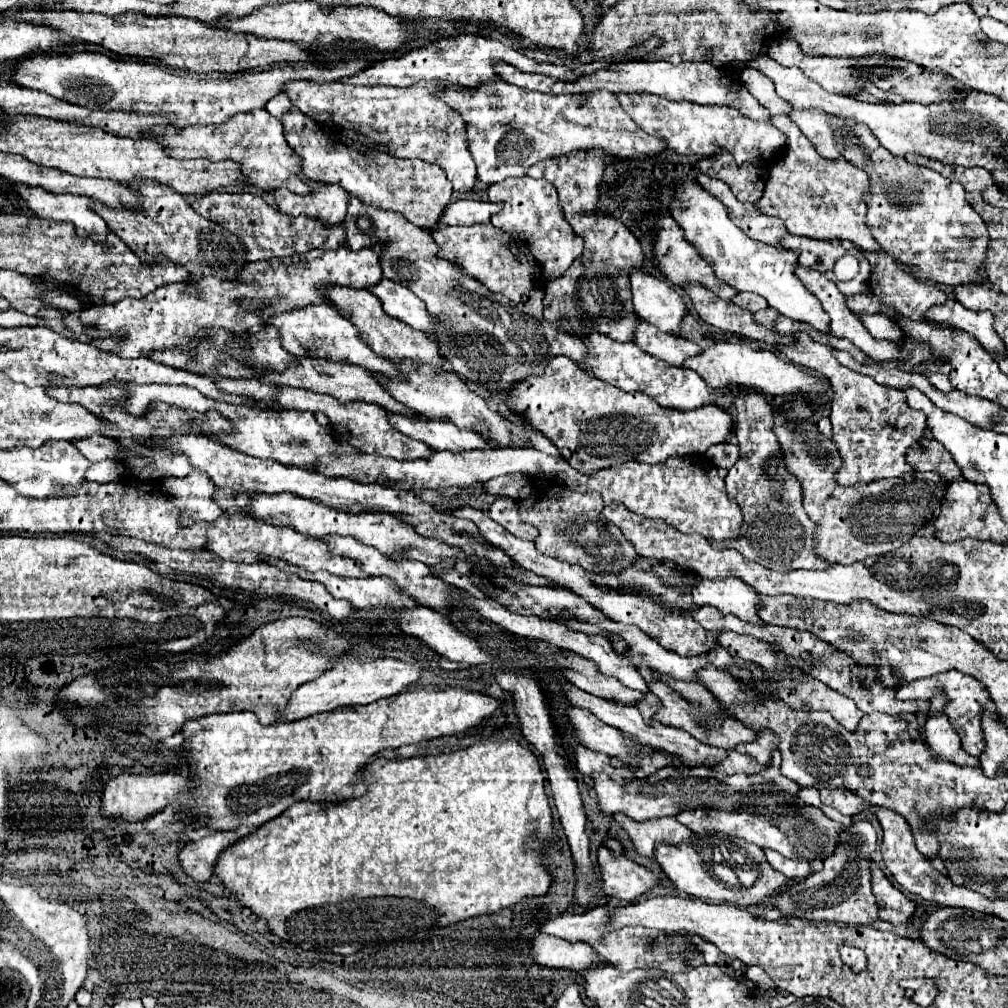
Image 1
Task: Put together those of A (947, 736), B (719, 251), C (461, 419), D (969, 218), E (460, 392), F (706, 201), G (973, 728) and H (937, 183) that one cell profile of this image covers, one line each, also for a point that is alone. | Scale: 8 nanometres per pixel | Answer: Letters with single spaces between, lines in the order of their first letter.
A
B F
C E
D H
G

